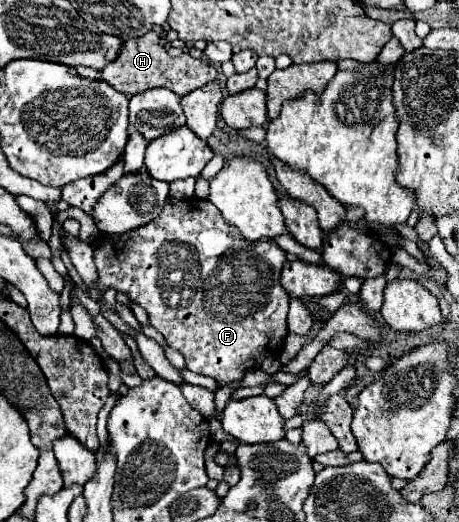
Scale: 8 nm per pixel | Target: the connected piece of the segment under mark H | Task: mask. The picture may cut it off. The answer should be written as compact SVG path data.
M150 31L138 39L128 39L120 47L118 57L102 69L102 81L106 81L110 87L114 87L116 91L120 91L128 97L134 93L152 89L152 87L166 87L166 89L174 91L176 95L184 97L190 91L206 85L206 81L216 79L216 69L212 67L212 63L208 63L204 59L194 59L190 53L170 57L158 41L160 41L160 37L154 31Z

